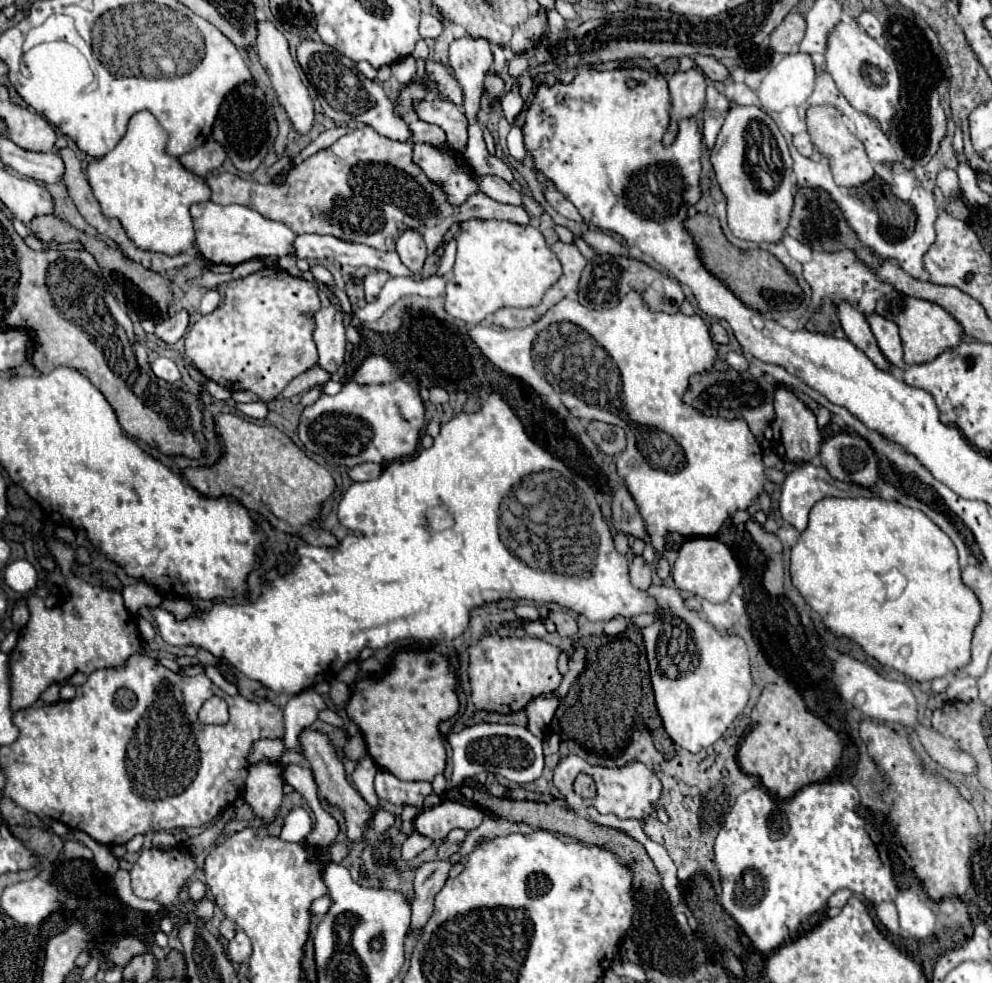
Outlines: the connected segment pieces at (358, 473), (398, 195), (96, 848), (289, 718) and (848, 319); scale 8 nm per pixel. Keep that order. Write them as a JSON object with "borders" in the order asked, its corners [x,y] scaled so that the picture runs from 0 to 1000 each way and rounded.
{"borders":[[[[362,471],[358,475],[352,477],[352,485],[356,489],[372,489],[372,487],[380,487],[384,481],[384,473],[382,471]]],[[[376,129],[358,131],[334,150],[320,154],[305,166],[293,170],[283,186],[263,188],[233,176],[209,178],[213,204],[221,209],[241,207],[261,215],[273,225],[287,227],[295,237],[336,239],[348,245],[366,247],[382,255],[396,255],[398,243],[406,233],[418,233],[428,241],[430,253],[439,255],[457,227],[469,223],[507,223],[531,229],[533,219],[527,211],[501,207],[489,196],[479,196],[465,211],[451,207],[447,192],[434,186],[414,164],[414,148],[382,137]]],[[[76,844],[75,849],[94,866],[94,870],[96,870],[96,880],[100,882],[100,886],[114,890],[114,888],[120,884],[120,874],[112,868],[112,864],[110,864],[108,860],[102,860],[102,858],[98,860],[97,856],[81,844]]],[[[307,701],[301,707],[297,707],[289,719],[285,721],[285,729],[287,729],[287,762],[295,762],[301,760],[301,748],[303,742],[309,742],[318,731],[320,725],[324,721],[328,721],[330,717],[326,715],[324,707],[320,707],[316,701]]],[[[846,308],[846,325],[848,325],[848,333],[854,341],[854,345],[858,349],[862,349],[862,353],[866,353],[884,373],[890,373],[890,377],[900,375],[898,369],[894,369],[894,365],[890,365],[890,359],[886,357],[886,351],[882,349],[882,341],[878,339],[878,333],[870,320],[868,314],[864,314],[864,310],[856,310],[856,308]]]]}

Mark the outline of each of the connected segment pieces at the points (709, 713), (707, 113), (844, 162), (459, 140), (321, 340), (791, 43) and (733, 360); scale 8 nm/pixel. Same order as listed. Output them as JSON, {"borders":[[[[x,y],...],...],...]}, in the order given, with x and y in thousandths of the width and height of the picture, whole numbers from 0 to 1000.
{"borders":[[[[658,593],[652,599],[652,605],[658,605],[662,613],[658,624],[660,634],[646,642],[662,723],[678,756],[697,766],[705,766],[733,744],[755,713],[759,691],[753,656],[745,646],[721,642],[705,622],[691,615],[691,609],[680,597]]],[[[719,86],[713,89],[713,103],[709,111],[709,141],[715,150],[719,150],[721,139],[729,127],[729,121],[735,113],[735,103],[733,99],[723,93]]],[[[840,107],[816,109],[814,111],[814,133],[816,133],[824,154],[836,162],[836,168],[840,172],[840,180],[842,180],[844,188],[848,188],[848,190],[866,190],[882,178],[880,166],[876,164],[870,145],[854,131],[854,127],[850,123],[850,117],[844,109],[840,109]]],[[[439,99],[420,105],[418,115],[426,123],[443,127],[451,135],[451,148],[465,156],[471,152],[471,117],[467,117],[465,109],[451,101]]],[[[336,308],[322,312],[322,316],[314,320],[314,325],[318,329],[316,345],[322,355],[322,371],[336,379],[348,363],[348,331],[344,312]]],[[[799,9],[789,23],[777,34],[777,48],[785,54],[797,54],[803,50],[803,46],[809,40],[809,32],[811,32],[814,23],[811,23],[811,15],[805,13],[803,9]]],[[[737,357],[733,361],[733,369],[739,373],[739,376],[750,379],[755,375],[756,369],[748,359]]]]}

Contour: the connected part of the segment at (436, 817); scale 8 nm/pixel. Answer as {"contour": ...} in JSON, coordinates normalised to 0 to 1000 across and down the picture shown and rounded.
{"contour":[[[447,815],[439,821],[426,823],[418,835],[416,841],[428,851],[439,854],[449,854],[455,843],[469,843],[477,845],[485,839],[489,827],[481,821],[473,821],[461,815]]]}

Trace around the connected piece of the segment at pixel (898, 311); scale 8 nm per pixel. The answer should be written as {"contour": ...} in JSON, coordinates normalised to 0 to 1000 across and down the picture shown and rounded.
{"contour":[[[900,296],[884,306],[882,316],[904,329],[914,371],[934,369],[934,367],[943,365],[943,361],[949,361],[951,357],[965,353],[971,345],[971,335],[967,333],[967,329],[963,329],[963,322],[957,320],[955,316],[951,316],[951,312],[947,312],[945,308],[939,308],[932,304],[922,304],[922,302]]]}

